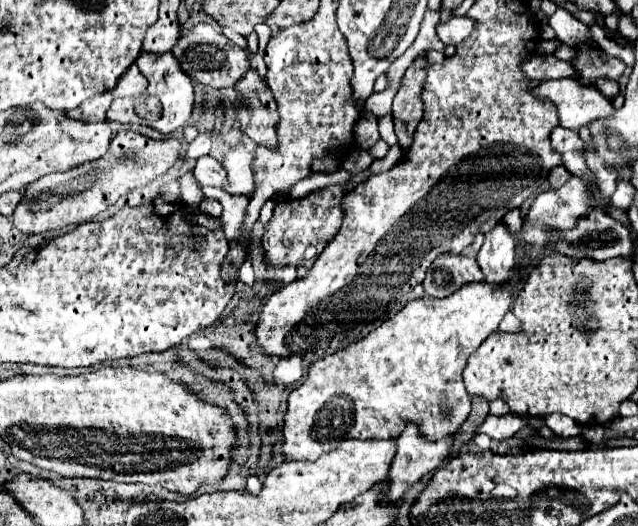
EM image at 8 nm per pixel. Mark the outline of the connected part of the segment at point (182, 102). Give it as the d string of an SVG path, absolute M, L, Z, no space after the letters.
M171 51L167 55L161 55L161 59L153 59L153 55L141 53L135 63L143 71L143 75L149 79L147 93L155 95L163 103L163 115L157 121L149 123L149 127L153 127L161 133L173 133L179 127L183 127L189 121L191 113L193 113L195 101L193 101L193 79L181 69L179 59L175 55L171 55Z

